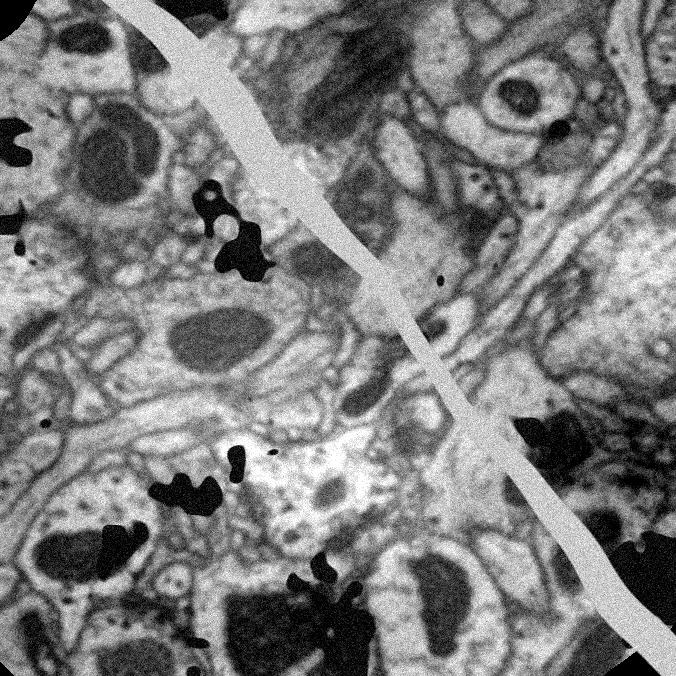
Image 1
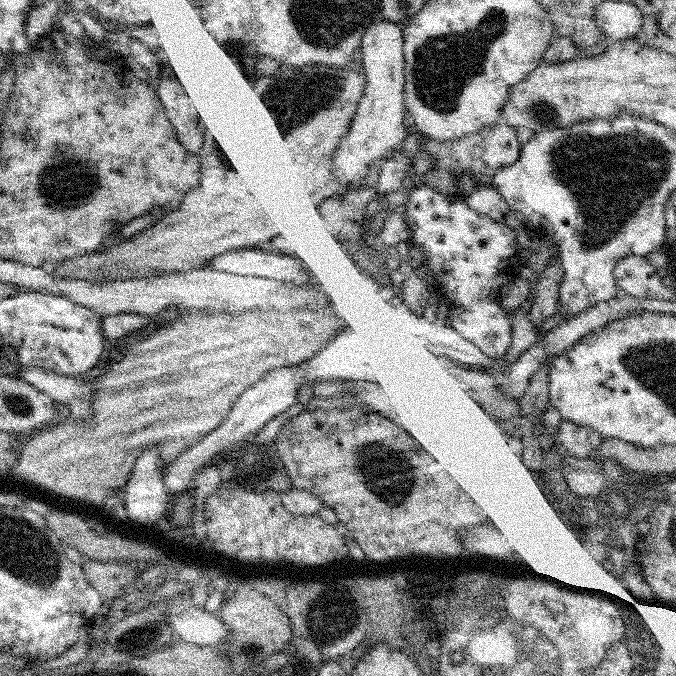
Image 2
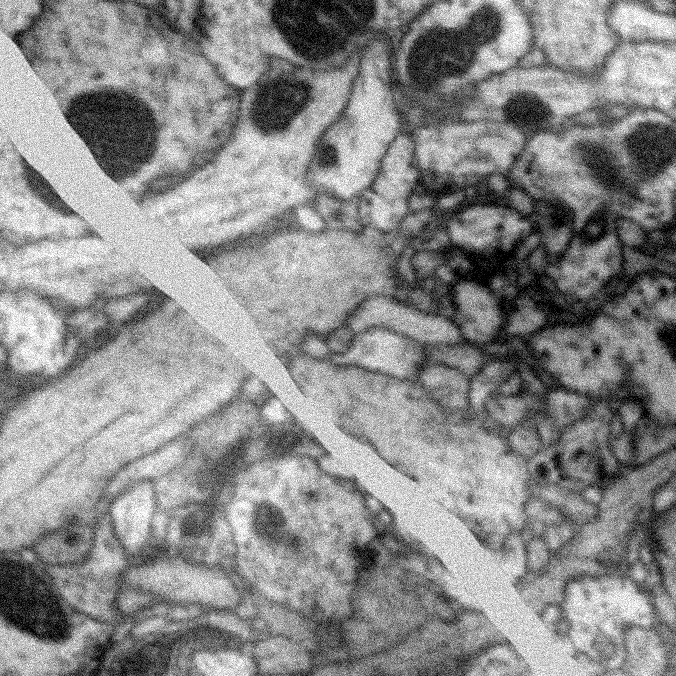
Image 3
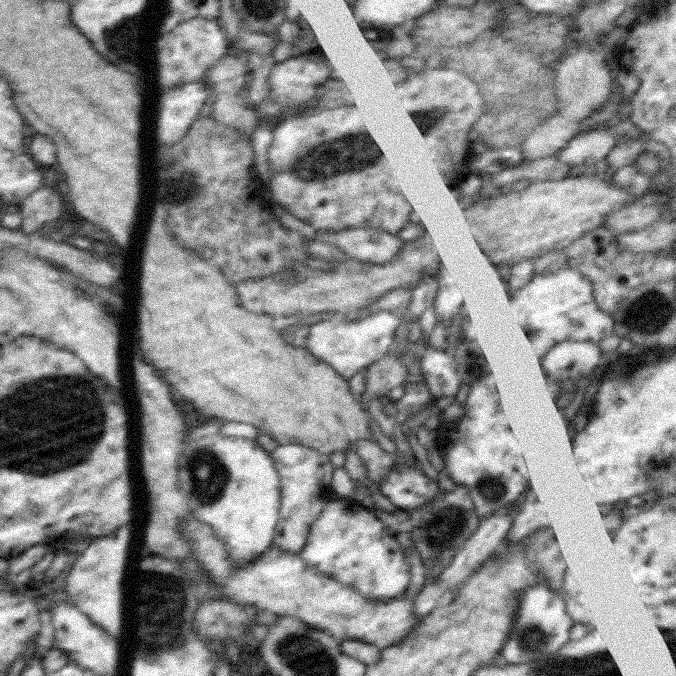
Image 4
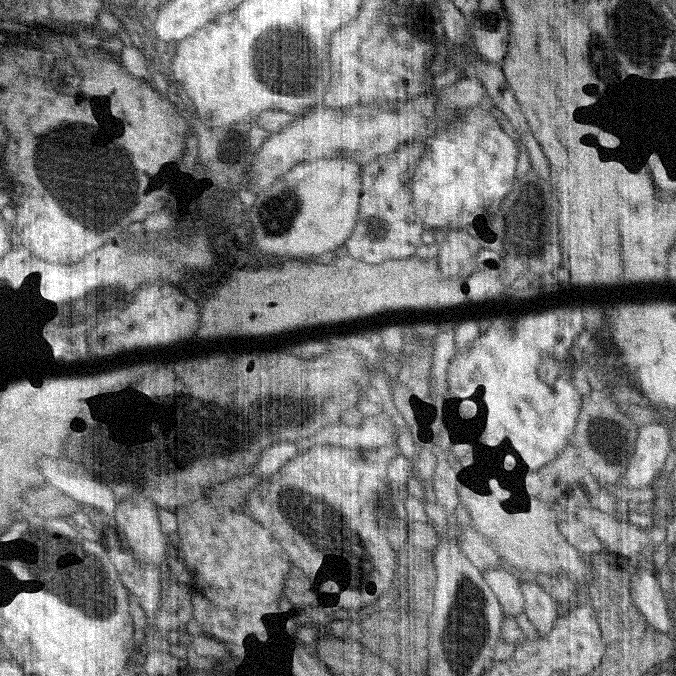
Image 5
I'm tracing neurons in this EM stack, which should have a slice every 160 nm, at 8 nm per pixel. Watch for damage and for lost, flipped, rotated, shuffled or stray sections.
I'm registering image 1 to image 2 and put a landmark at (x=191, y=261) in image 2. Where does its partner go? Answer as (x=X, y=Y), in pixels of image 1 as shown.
(x=508, y=312)

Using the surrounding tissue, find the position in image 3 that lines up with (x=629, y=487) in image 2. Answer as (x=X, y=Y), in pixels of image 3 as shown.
(x=637, y=459)

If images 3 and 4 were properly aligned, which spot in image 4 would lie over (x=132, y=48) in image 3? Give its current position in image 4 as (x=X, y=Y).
(x=24, y=516)

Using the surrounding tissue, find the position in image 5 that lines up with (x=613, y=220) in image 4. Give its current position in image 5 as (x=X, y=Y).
(x=543, y=515)

